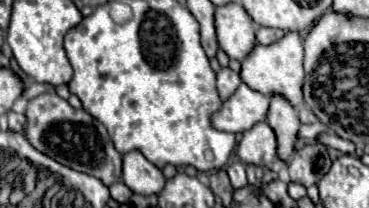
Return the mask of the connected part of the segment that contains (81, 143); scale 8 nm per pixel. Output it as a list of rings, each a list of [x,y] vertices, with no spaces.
[[[42,94],[28,100],[24,136],[42,154],[64,162],[64,166],[72,166],[72,170],[96,174],[96,178],[100,178],[106,186],[120,180],[122,156],[114,148],[104,124],[92,118],[86,110],[74,110],[58,94]]]

